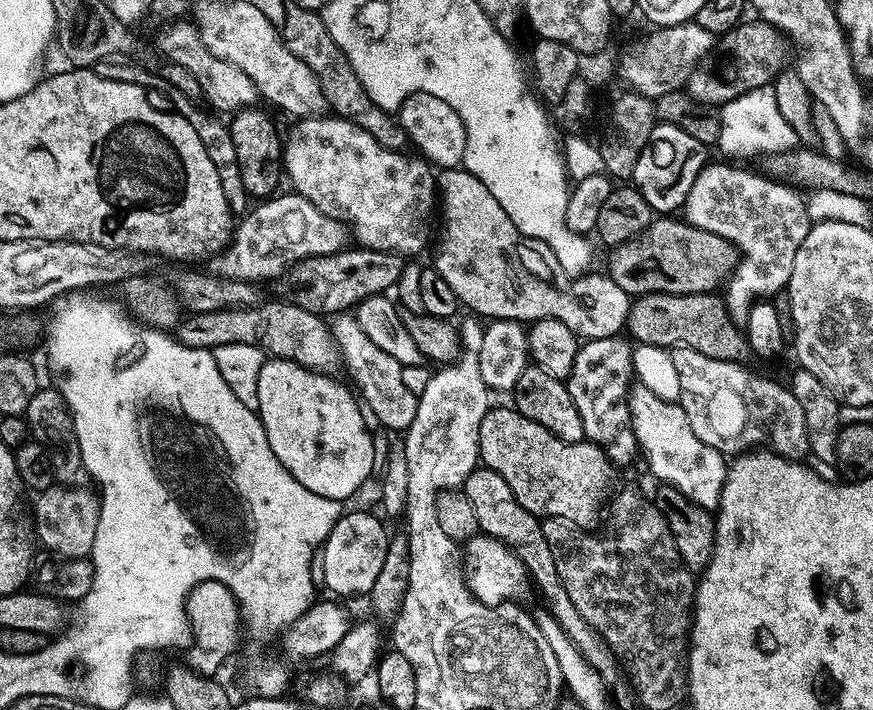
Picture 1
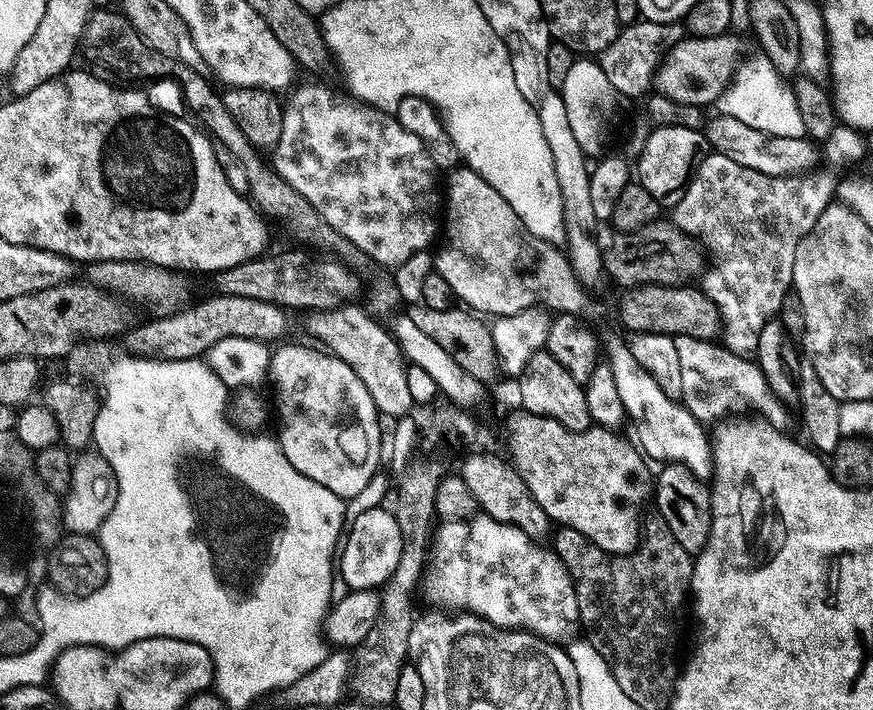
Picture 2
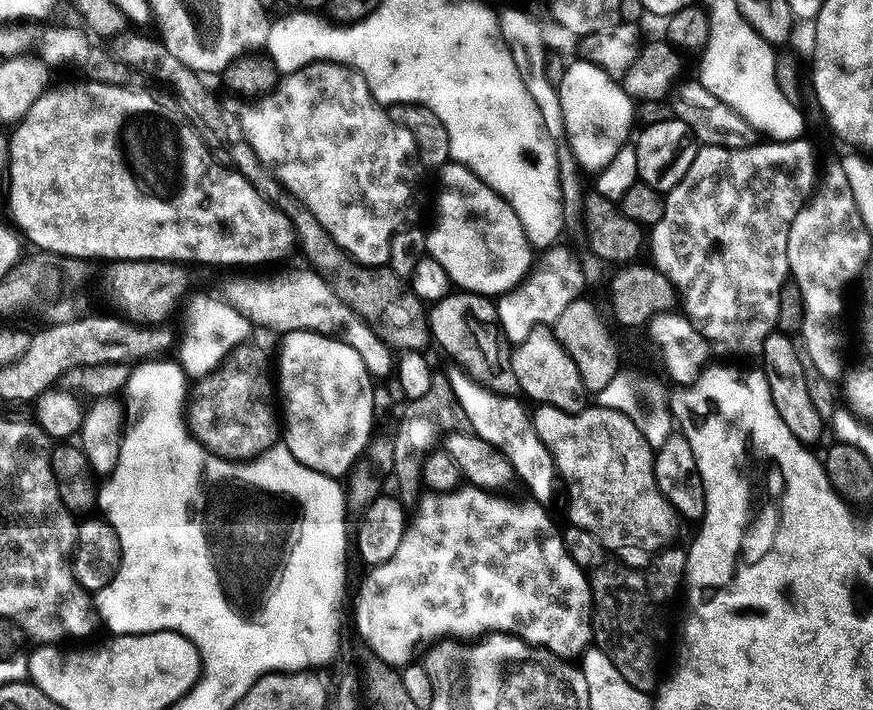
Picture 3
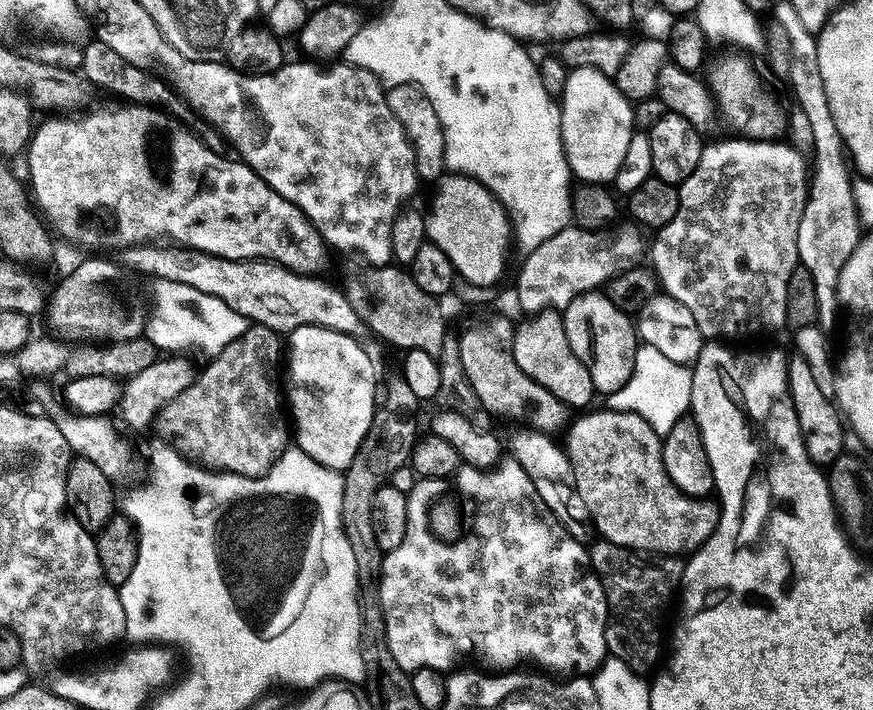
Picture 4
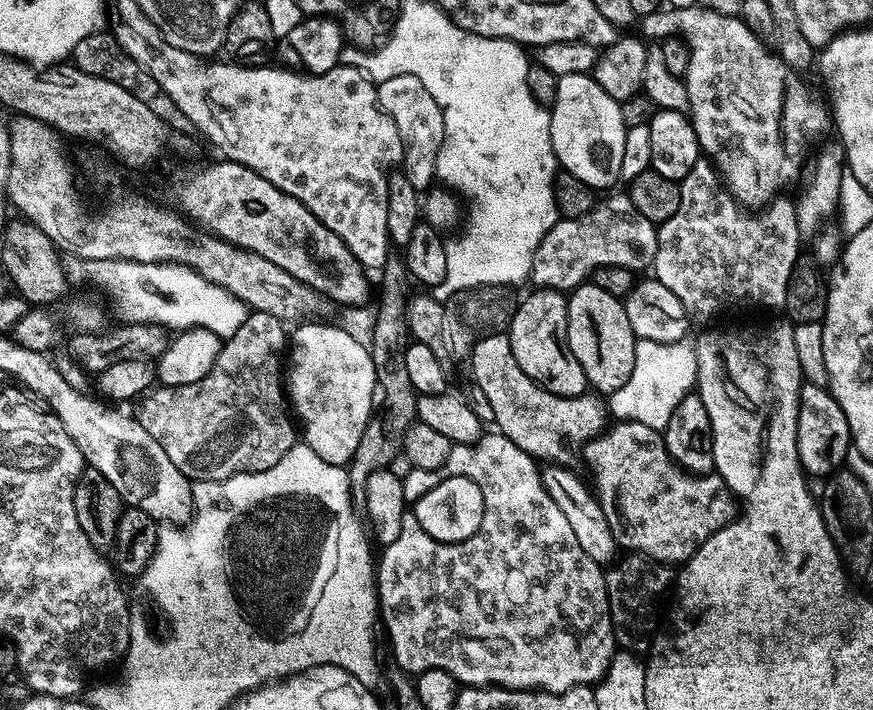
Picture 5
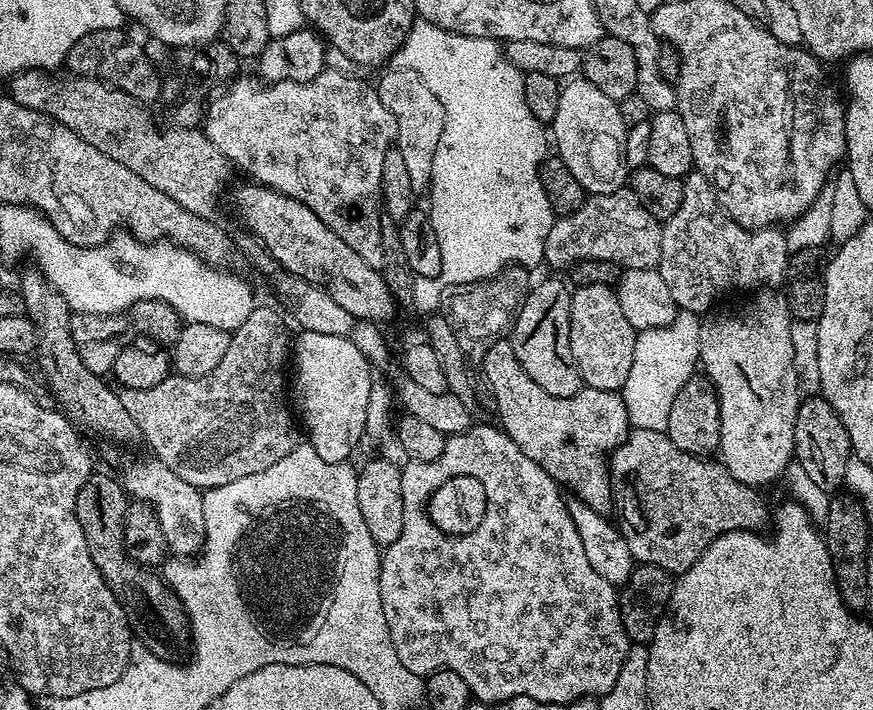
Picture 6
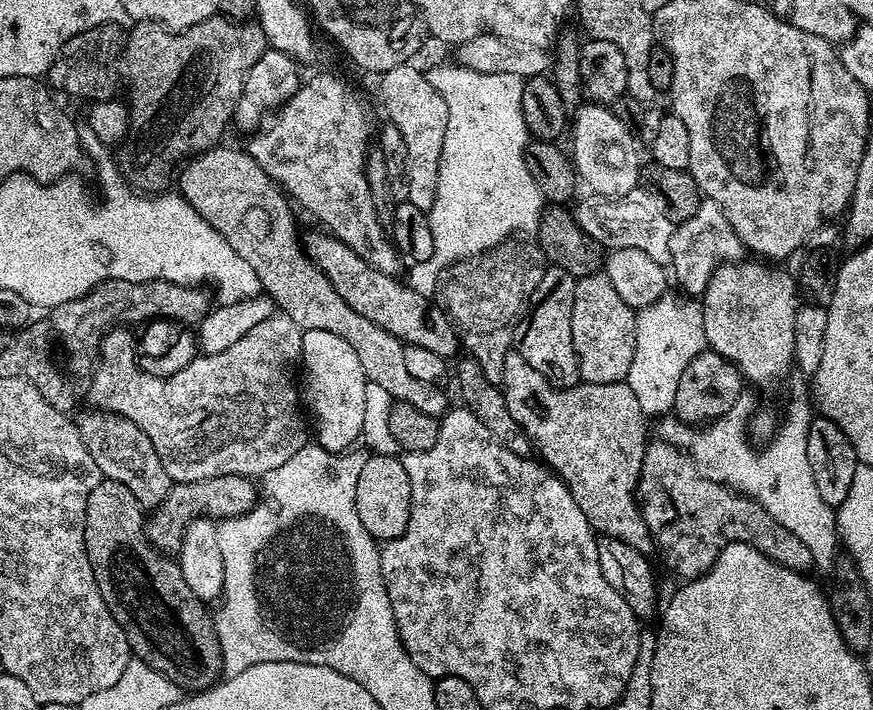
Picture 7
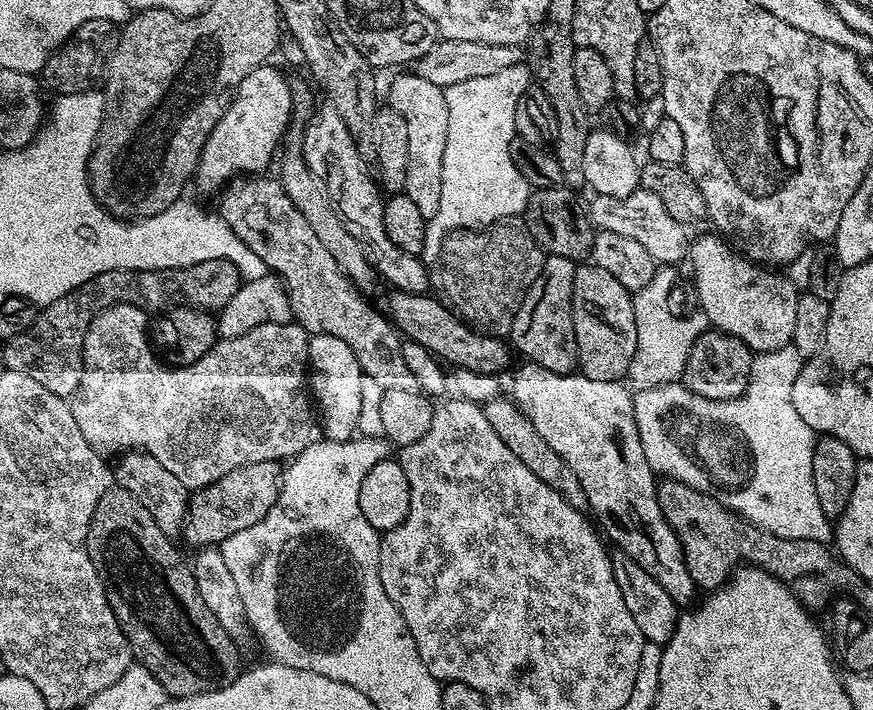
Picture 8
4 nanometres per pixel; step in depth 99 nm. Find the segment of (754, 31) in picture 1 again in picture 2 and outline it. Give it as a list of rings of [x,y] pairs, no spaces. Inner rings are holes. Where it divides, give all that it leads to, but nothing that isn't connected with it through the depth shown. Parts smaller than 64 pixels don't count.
[[[728,34],[714,38],[689,35],[680,40],[664,57],[654,77],[655,91],[674,102],[682,102],[699,109],[703,109],[704,104],[715,105],[732,81],[732,74],[738,63],[736,44],[730,37]]]

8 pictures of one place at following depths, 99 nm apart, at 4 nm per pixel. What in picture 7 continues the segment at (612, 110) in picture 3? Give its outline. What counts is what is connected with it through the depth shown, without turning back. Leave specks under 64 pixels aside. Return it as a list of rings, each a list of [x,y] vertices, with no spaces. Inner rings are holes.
[[[595,102],[583,103],[574,116],[574,128],[570,130],[570,136],[571,132],[573,136],[570,150],[581,181],[585,181],[595,195],[606,197],[622,197],[636,188],[640,182],[642,160],[638,158],[631,129],[607,105]]]

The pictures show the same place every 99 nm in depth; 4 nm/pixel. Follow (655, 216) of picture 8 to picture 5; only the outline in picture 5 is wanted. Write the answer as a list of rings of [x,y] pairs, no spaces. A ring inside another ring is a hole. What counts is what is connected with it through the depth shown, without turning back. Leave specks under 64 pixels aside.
[[[627,194],[601,199],[584,216],[576,220],[556,221],[542,238],[532,259],[531,283],[537,289],[551,288],[565,294],[585,283],[597,268],[631,268],[639,270],[656,259],[657,225],[642,218]]]

